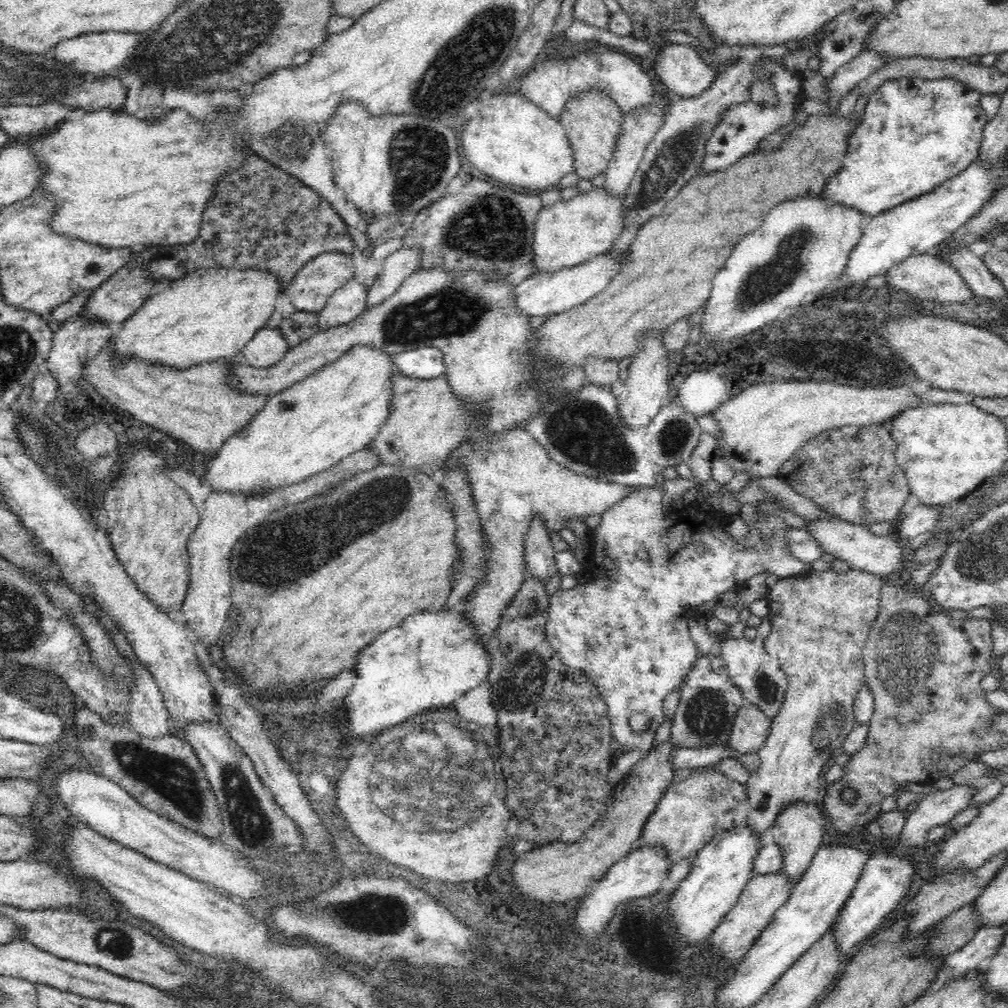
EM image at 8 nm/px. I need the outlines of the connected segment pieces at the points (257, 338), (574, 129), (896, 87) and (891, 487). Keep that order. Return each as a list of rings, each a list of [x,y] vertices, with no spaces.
[[[265,327],[246,342],[241,353],[250,366],[266,368],[280,362],[289,349],[286,339],[276,327]]]
[[[604,92],[580,94],[566,106],[559,120],[566,129],[575,154],[574,172],[580,179],[591,181],[610,168],[609,164],[621,135],[623,116],[621,109]]]
[[[904,76],[887,80],[870,94],[859,124],[848,134],[848,148],[840,171],[833,175],[820,199],[852,207],[864,215],[875,217],[904,201],[931,193],[937,186],[964,172],[980,150],[980,140],[987,118],[980,98],[982,93],[955,78],[920,78]]]
[[[879,423],[836,427],[811,438],[792,458],[781,465],[776,476],[782,478],[798,494],[812,499],[821,510],[834,518],[868,527],[880,522],[893,525],[900,519],[900,510],[910,494],[906,475],[896,462],[896,449],[897,444],[890,431]]]

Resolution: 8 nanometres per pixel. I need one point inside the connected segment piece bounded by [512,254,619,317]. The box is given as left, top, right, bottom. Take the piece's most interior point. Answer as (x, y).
(542, 294)

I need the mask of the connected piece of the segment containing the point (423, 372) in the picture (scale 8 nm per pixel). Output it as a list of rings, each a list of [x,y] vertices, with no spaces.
[[[430,346],[390,356],[396,371],[410,378],[432,379],[444,374],[442,351]]]

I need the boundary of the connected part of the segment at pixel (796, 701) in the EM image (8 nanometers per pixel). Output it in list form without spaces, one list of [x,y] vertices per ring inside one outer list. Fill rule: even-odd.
[[[849,568],[845,574],[832,569],[804,572],[780,579],[768,588],[766,595],[770,633],[762,640],[765,650],[778,658],[780,669],[786,673],[788,688],[784,702],[771,722],[771,731],[764,746],[757,752],[760,764],[751,772],[746,782],[750,809],[745,822],[758,837],[768,836],[773,822],[780,812],[794,804],[814,804],[820,788],[818,778],[827,766],[830,752],[840,748],[840,742],[858,723],[852,713],[854,696],[864,685],[862,654],[874,621],[878,618],[882,600],[882,578],[878,575]]]

